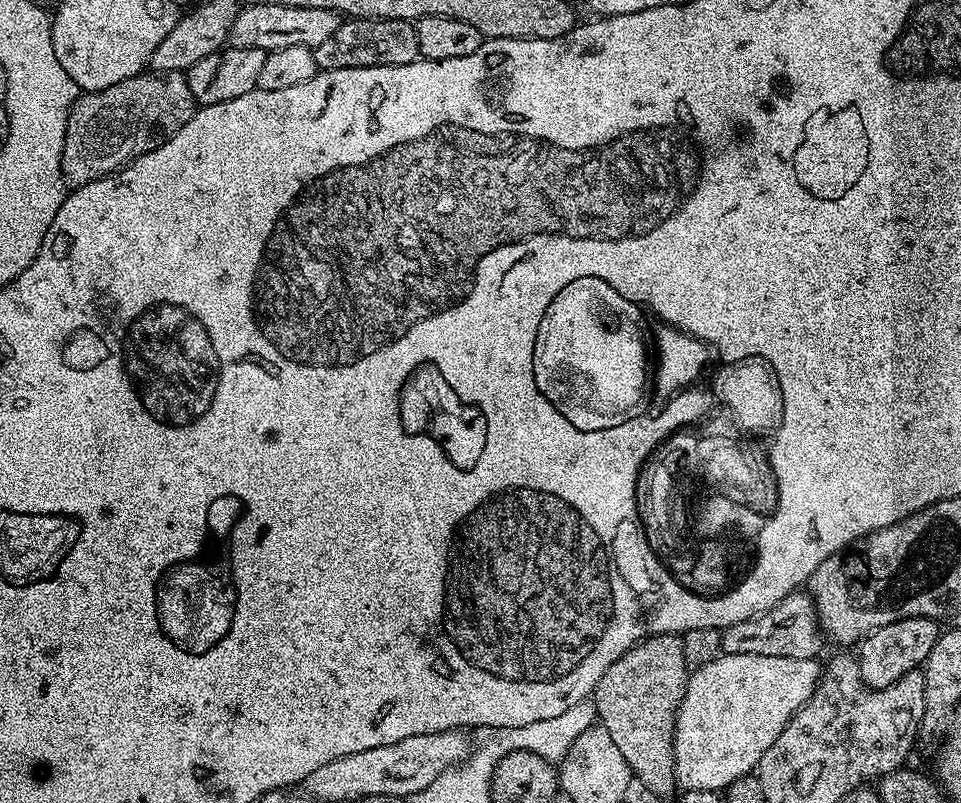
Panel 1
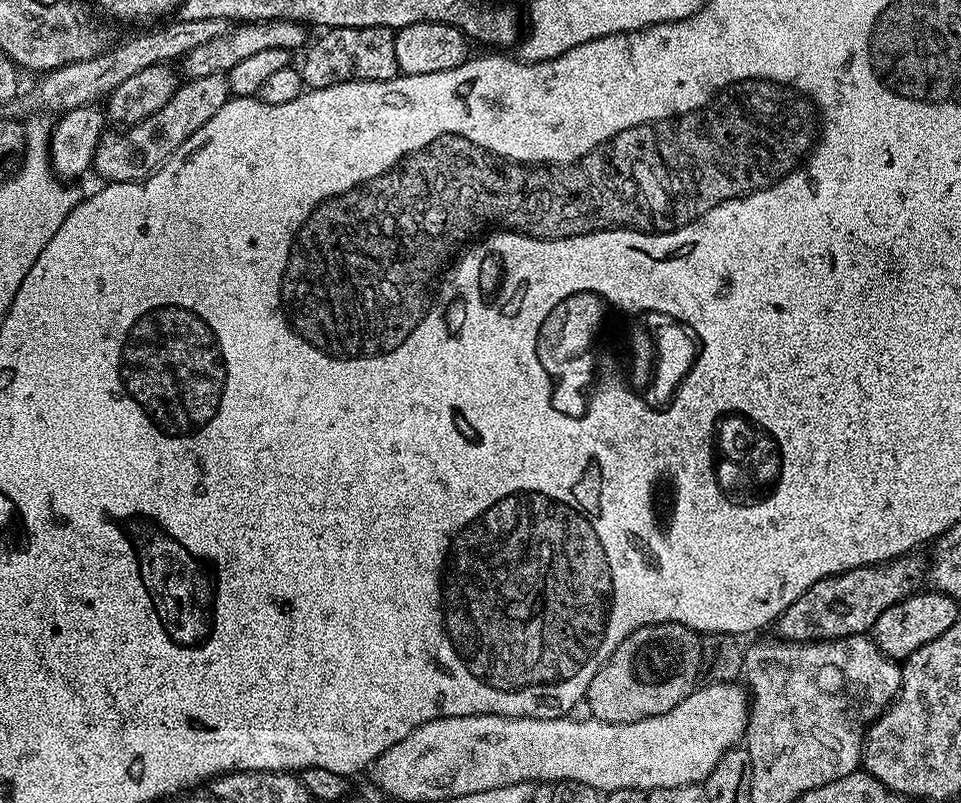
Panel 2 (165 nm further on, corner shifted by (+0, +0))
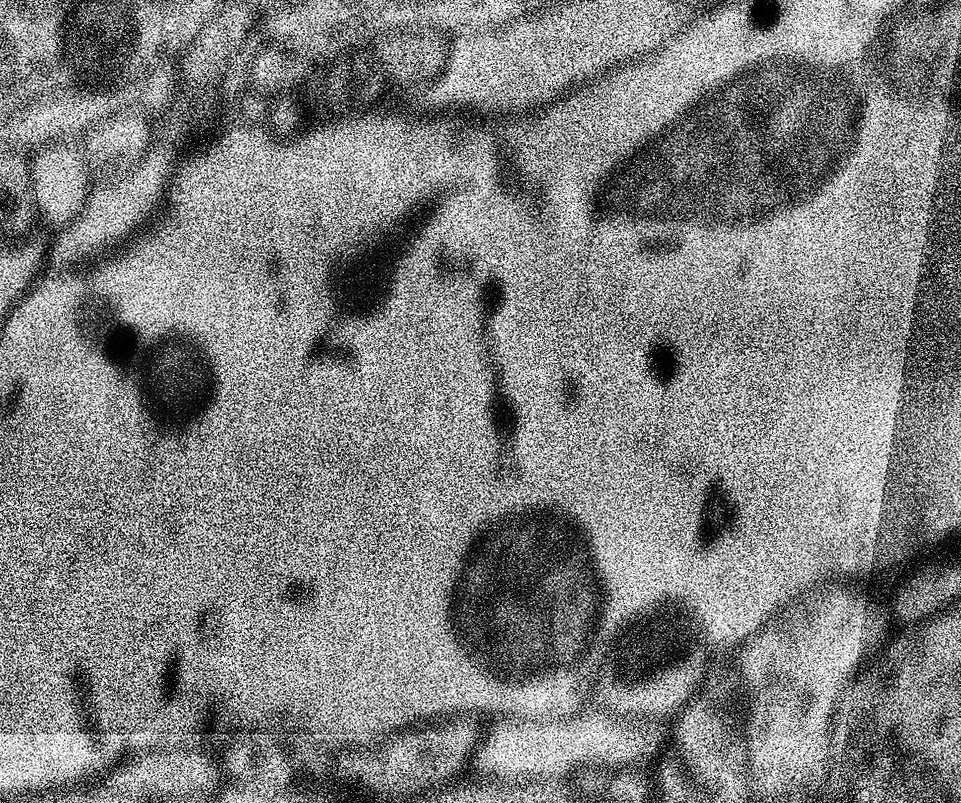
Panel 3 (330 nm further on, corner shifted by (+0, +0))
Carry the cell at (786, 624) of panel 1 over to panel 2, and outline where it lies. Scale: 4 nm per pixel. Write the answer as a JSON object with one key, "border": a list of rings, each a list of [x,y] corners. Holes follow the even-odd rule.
{"border":[[[911,552],[882,565],[864,565],[820,579],[780,615],[776,621],[777,635],[781,639],[800,643],[865,635],[871,631],[882,611],[921,587],[920,582],[927,573],[927,563],[916,555]]]}

